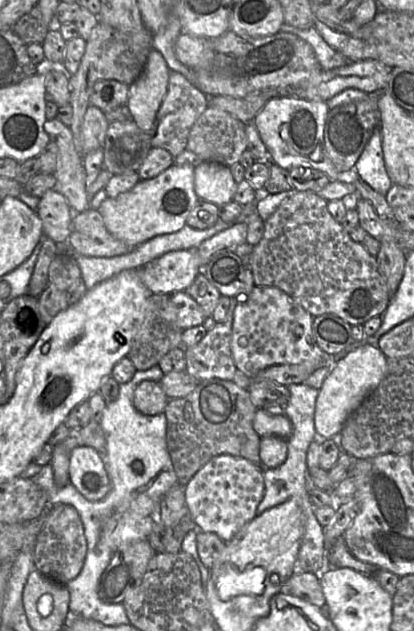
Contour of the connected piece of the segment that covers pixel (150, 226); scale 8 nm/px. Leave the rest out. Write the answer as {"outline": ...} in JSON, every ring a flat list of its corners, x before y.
{"outline":[[173,164,156,177,139,180,138,183,114,198,107,197,98,207,105,227,115,238,137,247,155,236,174,233,186,225,186,218,199,199,194,187,194,168,191,165]]}

